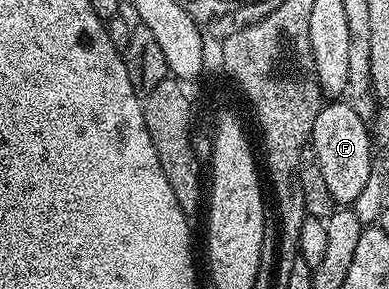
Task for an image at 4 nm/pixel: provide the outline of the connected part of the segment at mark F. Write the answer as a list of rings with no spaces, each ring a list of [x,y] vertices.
[[[333,100],[326,103],[315,118],[310,147],[312,157],[323,172],[323,181],[331,191],[334,203],[353,204],[353,201],[369,186],[369,177],[373,174],[373,150],[367,130],[366,119],[345,100]]]

